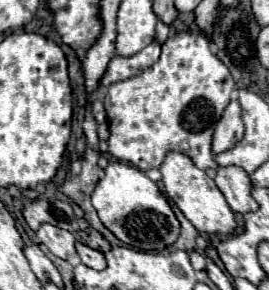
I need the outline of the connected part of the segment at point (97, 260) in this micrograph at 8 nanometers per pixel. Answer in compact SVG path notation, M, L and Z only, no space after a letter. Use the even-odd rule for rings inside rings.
M76 243L76 251L78 251L78 255L80 255L80 259L82 259L82 263L86 267L96 269L96 271L100 271L100 269L106 267L106 259L104 259L104 255L100 251L90 249L90 247L82 245L82 243Z

